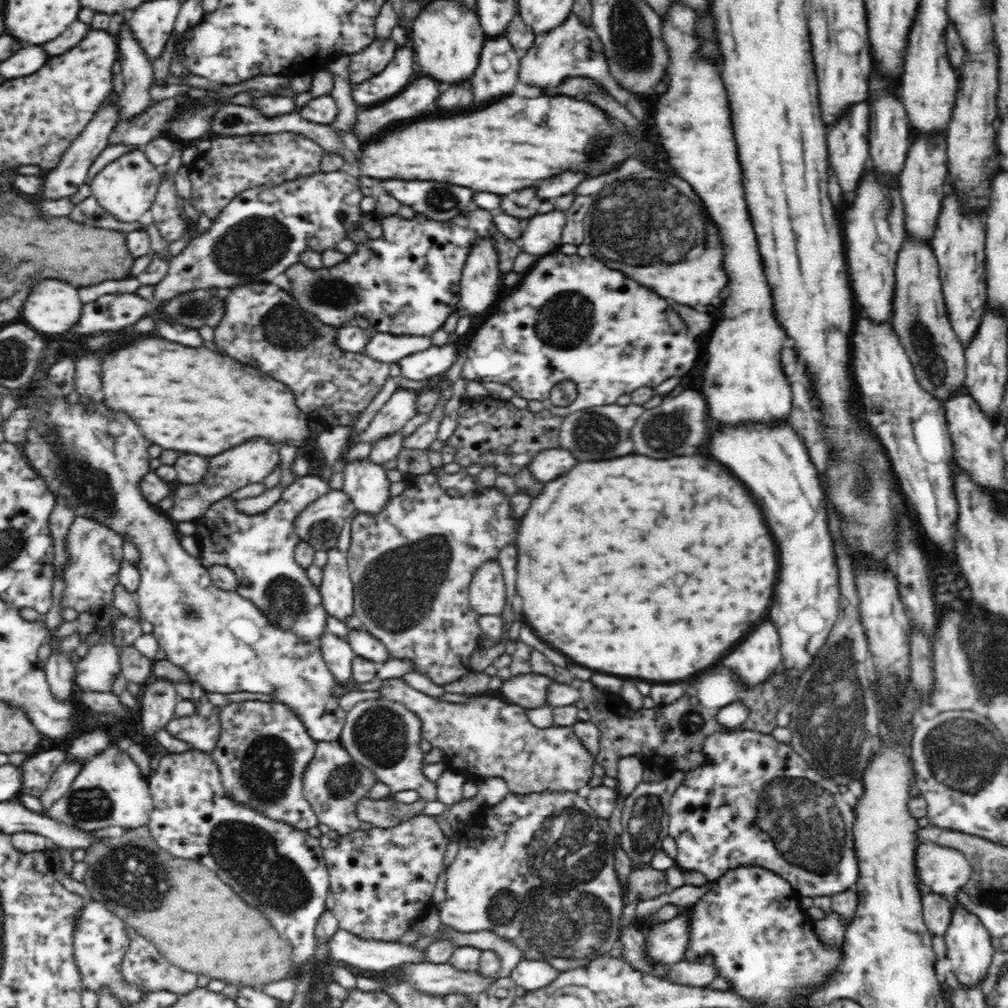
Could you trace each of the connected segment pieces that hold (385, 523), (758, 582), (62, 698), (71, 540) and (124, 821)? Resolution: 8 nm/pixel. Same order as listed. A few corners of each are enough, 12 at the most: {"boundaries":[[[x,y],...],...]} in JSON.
{"boundaries":[[[414,476],[350,518],[353,615],[438,686],[473,671],[469,587],[516,519]],[[702,456],[580,462],[520,522],[542,640],[652,682],[770,608],[776,546]],[[50,653],[43,667],[56,701],[75,694],[75,663]],[[81,515],[67,534],[63,608],[113,605],[123,537]],[[114,745],[47,814],[88,832],[147,826],[149,781]]]}

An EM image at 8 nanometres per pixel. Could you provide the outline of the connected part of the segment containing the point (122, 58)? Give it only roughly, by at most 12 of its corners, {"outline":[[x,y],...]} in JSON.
{"outline":[[129,23],[117,33],[119,122],[155,104],[152,63]]}

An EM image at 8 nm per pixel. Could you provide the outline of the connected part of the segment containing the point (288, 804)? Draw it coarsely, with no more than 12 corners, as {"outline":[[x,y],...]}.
{"outline":[[283,702],[220,709],[227,796],[298,829],[316,741]]}

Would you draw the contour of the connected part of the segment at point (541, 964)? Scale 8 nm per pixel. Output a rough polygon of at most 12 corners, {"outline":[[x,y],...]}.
{"outline":[[523,958],[510,977],[535,991],[560,971],[546,961]]}

